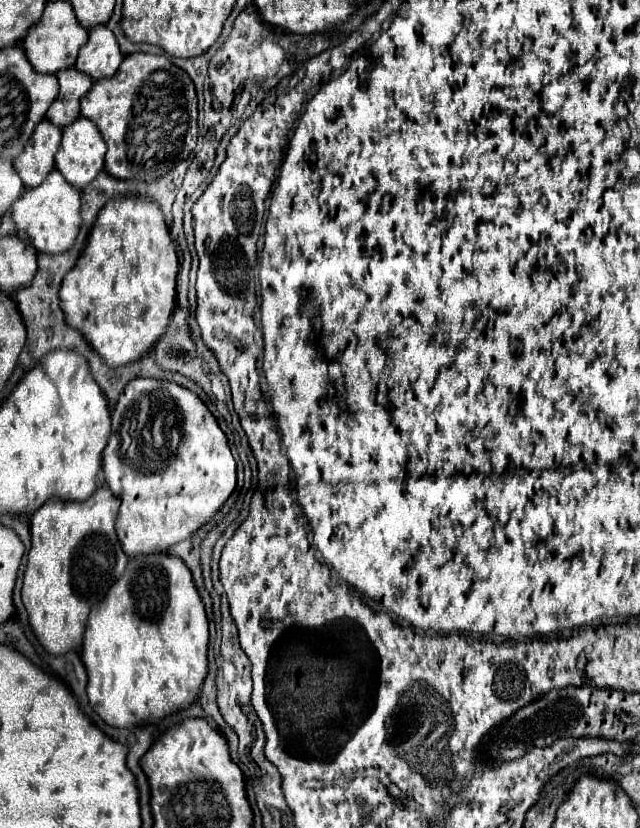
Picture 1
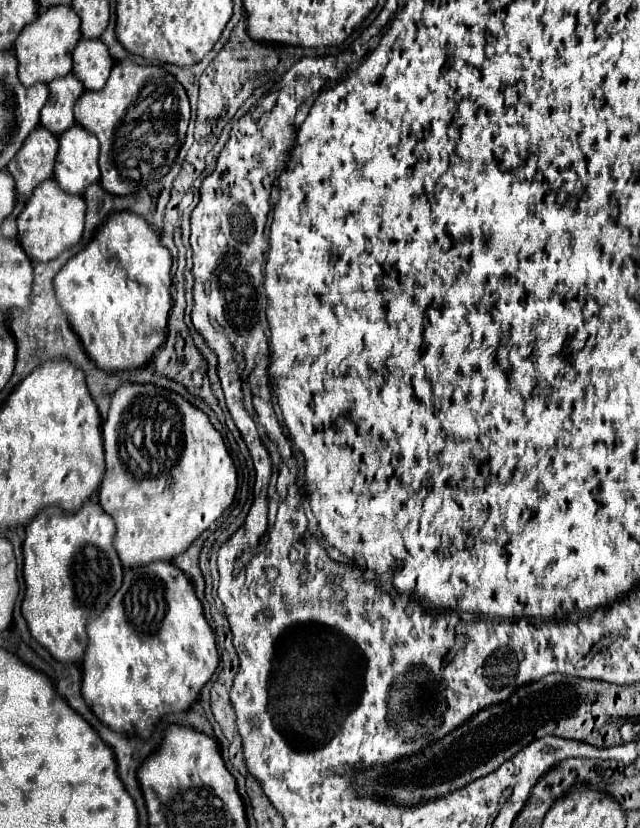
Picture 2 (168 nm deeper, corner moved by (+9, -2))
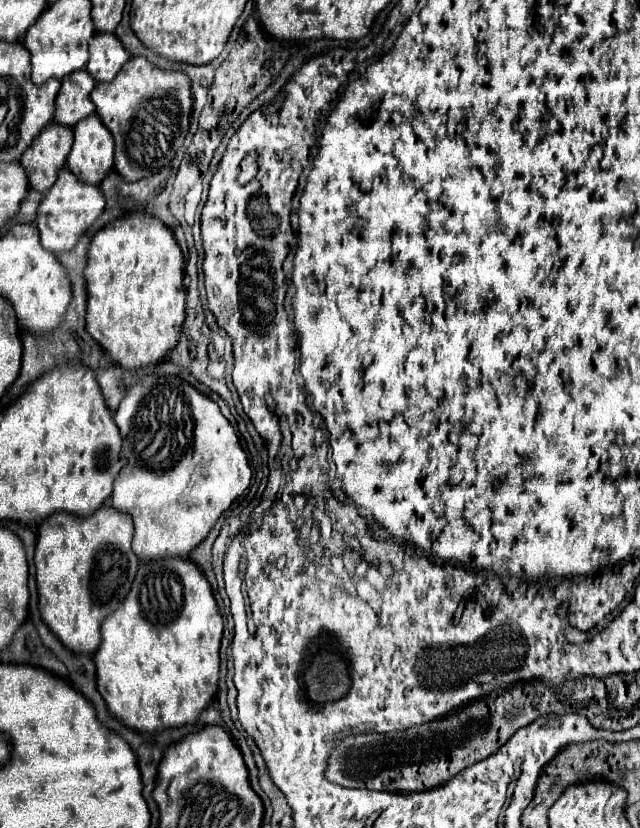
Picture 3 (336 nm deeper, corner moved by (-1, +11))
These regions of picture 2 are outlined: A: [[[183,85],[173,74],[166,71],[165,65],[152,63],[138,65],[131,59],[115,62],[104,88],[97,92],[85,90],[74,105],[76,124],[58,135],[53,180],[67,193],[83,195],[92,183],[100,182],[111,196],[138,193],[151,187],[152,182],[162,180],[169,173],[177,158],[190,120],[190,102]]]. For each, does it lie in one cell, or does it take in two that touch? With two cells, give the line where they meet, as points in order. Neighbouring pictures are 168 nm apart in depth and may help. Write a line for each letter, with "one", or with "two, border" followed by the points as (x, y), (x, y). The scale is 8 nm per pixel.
A: two, border (76, 124), (80, 124), (98, 140), (99, 156), (97, 165), (99, 167), (99, 180)

